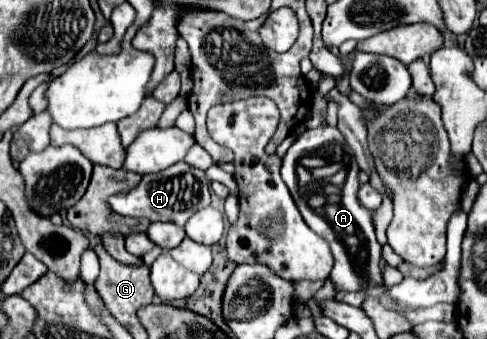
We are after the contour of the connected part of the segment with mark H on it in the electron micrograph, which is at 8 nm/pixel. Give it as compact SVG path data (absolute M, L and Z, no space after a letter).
M177 162L173 168L167 168L157 174L143 174L141 182L131 188L129 192L121 192L107 198L111 210L115 210L121 216L131 218L147 218L151 222L173 222L177 226L183 226L189 216L201 208L205 208L211 202L209 194L209 180L203 170L197 170L189 166L187 162Z

